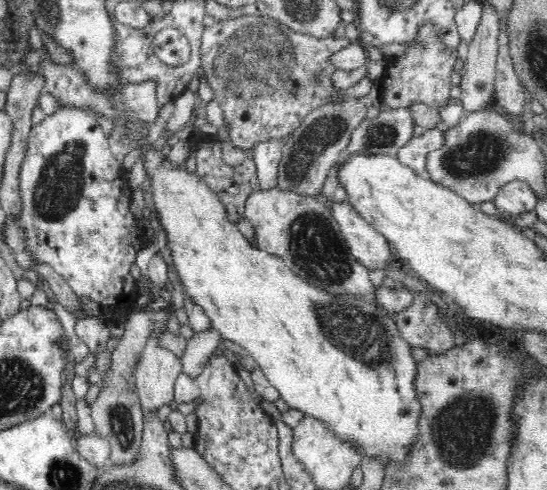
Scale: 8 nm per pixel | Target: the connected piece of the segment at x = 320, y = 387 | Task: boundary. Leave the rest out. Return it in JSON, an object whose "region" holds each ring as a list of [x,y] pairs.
{"region":[[[141,136],[141,141],[135,143],[139,148],[139,157],[145,167],[145,178],[149,181],[148,193],[151,194],[151,201],[155,210],[158,222],[165,231],[167,243],[164,249],[167,249],[168,257],[177,272],[179,281],[186,299],[191,303],[201,307],[205,315],[212,321],[213,329],[219,332],[220,338],[231,341],[241,348],[259,364],[259,370],[265,375],[265,378],[280,393],[280,397],[287,402],[290,409],[301,411],[304,415],[313,415],[327,424],[334,426],[334,430],[340,437],[350,437],[362,445],[362,451],[368,453],[378,453],[383,460],[385,457],[395,457],[403,459],[405,448],[415,441],[415,423],[418,419],[419,403],[416,403],[415,394],[413,394],[412,382],[416,373],[416,363],[410,354],[410,348],[403,342],[397,330],[396,322],[393,322],[387,314],[377,310],[371,302],[366,301],[364,296],[351,295],[333,295],[321,288],[315,287],[310,283],[303,281],[298,275],[279,256],[267,253],[257,248],[250,242],[241,231],[239,231],[236,222],[233,222],[228,214],[224,201],[219,194],[213,190],[210,184],[201,177],[198,172],[191,173],[189,169],[181,169],[181,164],[175,164],[169,161],[169,154],[163,153],[157,149],[153,141],[147,141]]]}

